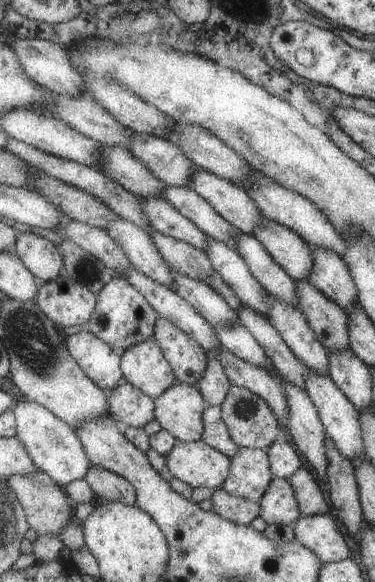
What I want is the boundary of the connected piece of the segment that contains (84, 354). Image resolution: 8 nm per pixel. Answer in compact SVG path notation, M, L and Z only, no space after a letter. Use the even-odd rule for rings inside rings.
M91 330L66 336L67 347L75 361L82 365L87 377L97 382L101 389L115 389L122 381L122 355L113 351L112 345L99 339Z

